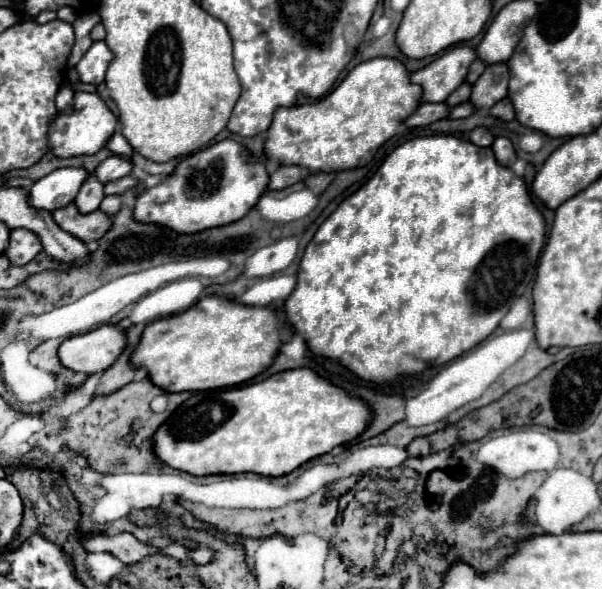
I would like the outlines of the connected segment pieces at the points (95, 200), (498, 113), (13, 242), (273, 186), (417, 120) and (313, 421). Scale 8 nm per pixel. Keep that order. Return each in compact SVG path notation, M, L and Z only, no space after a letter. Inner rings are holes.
M89 176L83 182L83 186L81 186L81 190L79 190L77 198L75 198L75 206L77 206L77 210L81 214L89 214L89 212L93 212L93 210L99 208L103 196L105 196L103 194L103 184L99 184L95 180L95 176Z
M509 98L499 100L499 102L491 108L491 116L499 118L499 120L505 120L505 122L513 120L513 118L515 118L515 112L513 112L513 104L511 104L511 100L509 100Z
M23 228L11 230L9 244L5 248L5 256L13 266L23 266L31 262L41 252L41 244L33 232L27 232Z
M279 166L269 180L269 190L283 190L287 186L293 186L303 178L303 172L299 166Z
M421 104L407 120L405 126L407 128L417 128L417 126L429 126L431 122L437 122L441 118L447 118L447 104Z
M297 368L297 370L283 370L283 372L277 372L261 382L253 382L253 384L245 384L245 386L239 386L239 388L227 388L227 390L215 390L215 392L201 392L201 394L195 394L193 398L189 398L187 402L183 402L175 412L171 412L171 416L159 426L159 430L155 432L153 436L153 452L155 456L175 468L175 470L183 470L183 472L189 472L193 476L211 476L211 474L241 474L241 472L255 472L255 474L261 474L261 476L283 476L283 474L289 474L293 472L295 468L299 468L301 464L309 462L311 458L317 458L321 454L327 454L331 452L335 446L341 446L353 438L357 438L365 426L369 424L371 420L371 412L369 408L365 406L365 402L357 400L357 398L351 398L345 390L341 388L335 388L333 384L329 384L327 380L323 380L321 376L317 376L313 370L309 368Z

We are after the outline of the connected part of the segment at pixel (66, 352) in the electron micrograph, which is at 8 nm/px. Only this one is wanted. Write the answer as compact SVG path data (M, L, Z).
M101 326L97 330L67 338L59 346L59 360L65 368L81 374L97 374L107 370L125 348L125 332L117 326Z

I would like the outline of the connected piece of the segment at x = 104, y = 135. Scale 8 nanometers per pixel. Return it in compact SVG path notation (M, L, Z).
M75 92L73 108L69 114L59 112L55 120L49 124L49 148L59 158L97 154L117 130L117 116L107 108L107 104L91 92Z

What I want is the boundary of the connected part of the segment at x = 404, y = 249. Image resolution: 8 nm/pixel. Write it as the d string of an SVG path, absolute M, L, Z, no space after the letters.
M455 136L413 138L413 140L407 140L405 144L397 146L397 148L387 156L387 160L379 166L379 170L373 174L373 178L371 178L367 184L363 184L355 194L351 194L347 200L343 200L343 202L339 204L339 208L319 226L317 234L313 236L313 240L309 242L309 246L305 248L305 254L303 254L303 258L301 258L299 272L297 272L297 286L295 286L295 290L291 292L291 296L285 300L285 316L287 316L287 322L289 322L289 326L293 328L293 332L299 334L299 336L307 342L307 348L309 348L313 354L339 362L341 366L345 366L349 372L353 372L353 374L355 374L357 378L361 378L361 380L367 380L367 382L373 382L373 384L379 384L379 386L393 386L393 384L399 382L401 378L415 376L415 374L421 374L421 372L427 370L427 368L447 364L447 362L451 362L453 358L459 358L461 354L473 350L479 342L483 342L483 340L499 326L499 322L503 320L503 316L509 312L511 304L527 290L531 278L535 276L535 266L537 266L537 260L539 260L539 254L541 254L543 244L545 244L545 218L541 216L541 212L539 212L539 210L535 208L535 204L531 202L531 196L529 196L529 192L527 192L527 186L525 186L523 178L517 178L517 176L511 172L511 168L501 166L501 164L495 160L491 148L479 148L479 146L471 144L471 142L459 140L459 138L455 138Z

